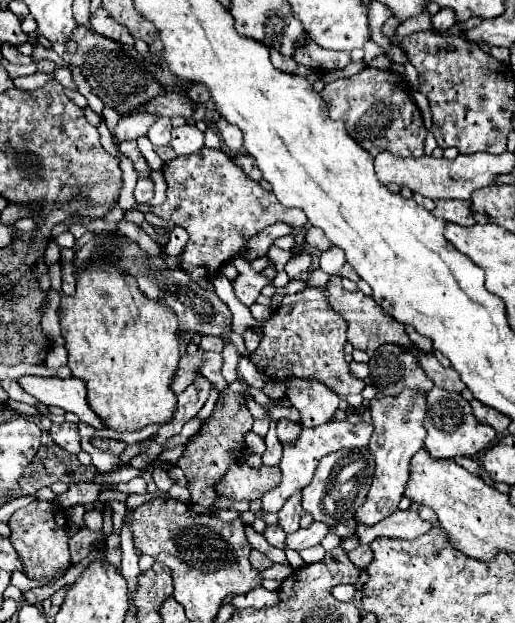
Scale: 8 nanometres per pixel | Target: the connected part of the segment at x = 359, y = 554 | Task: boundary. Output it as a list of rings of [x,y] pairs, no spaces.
[[[363,544],[359,548],[355,548],[353,552],[349,552],[349,560],[359,566],[359,568],[367,567],[367,564],[373,560],[373,550],[369,544]]]

